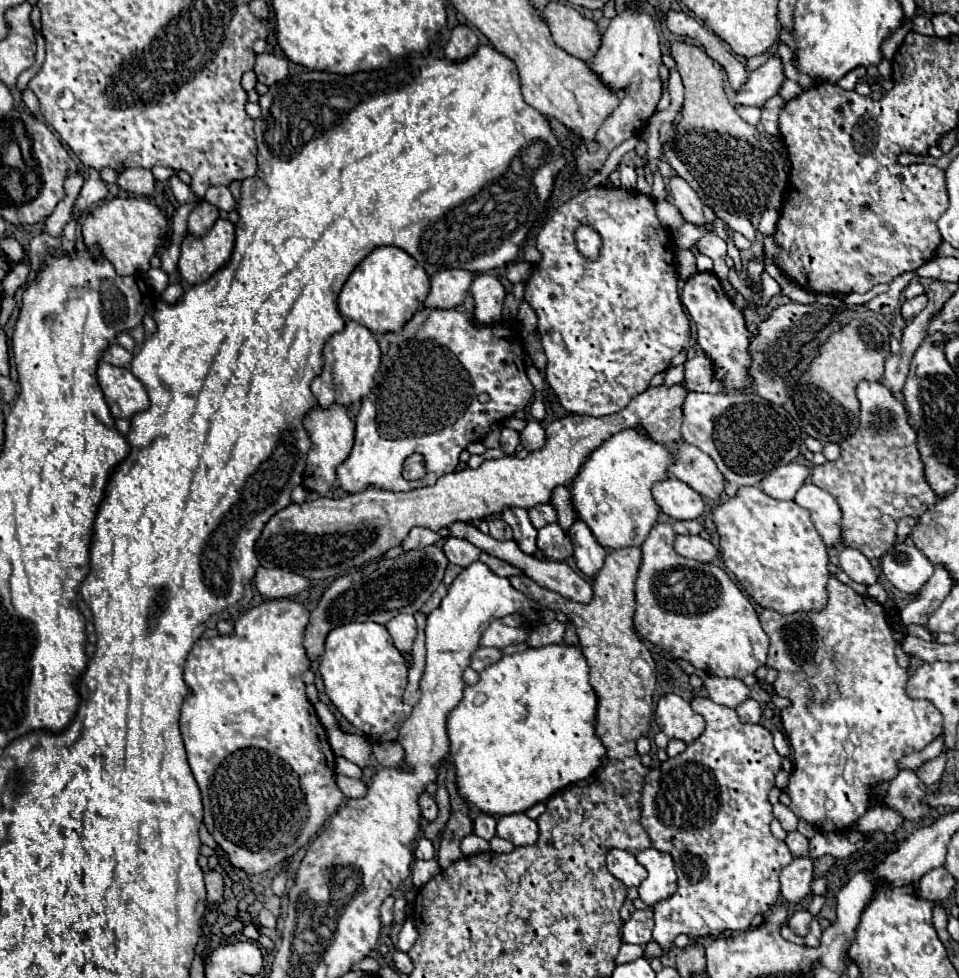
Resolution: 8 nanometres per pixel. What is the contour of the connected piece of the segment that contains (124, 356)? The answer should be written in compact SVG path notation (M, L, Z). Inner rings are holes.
M111 344L103 354L103 360L113 366L129 366L131 358L133 358L133 354L127 352L125 348L121 348L119 344Z

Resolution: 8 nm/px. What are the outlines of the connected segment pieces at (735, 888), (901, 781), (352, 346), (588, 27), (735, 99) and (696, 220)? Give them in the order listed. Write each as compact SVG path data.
M695 696L691 700L691 708L705 718L705 724L707 724L705 732L695 742L691 742L685 752L681 752L675 758L669 758L667 762L663 762L657 768L651 768L647 778L645 778L643 790L641 790L641 826L649 834L651 846L655 850L661 850L661 852L665 852L665 854L669 854L673 858L675 872L677 872L677 890L675 890L675 894L671 898L665 898L665 900L661 900L661 902L657 902L653 906L653 912L655 912L653 938L663 948L671 948L673 940L679 934L687 934L687 936L695 938L695 936L719 936L725 930L747 930L751 920L757 914L767 914L771 910L771 906L775 904L777 894L779 894L779 880L777 880L777 876L793 860L793 854L789 852L787 844L783 840L777 840L771 834L771 830L769 830L773 814L771 814L771 804L767 800L767 794L775 786L775 774L781 770L781 756L773 748L771 732L765 726L761 726L761 724L741 724L737 714L735 714L735 710L731 710L727 706L721 706L721 704L715 704L715 702L711 702L709 698L703 698L703 696Z
M901 770L895 780L891 780L887 792L887 806L895 808L903 818L919 820L929 814L929 806L921 804L921 798L927 794L925 784L913 770Z
M349 320L345 330L331 336L331 340L325 344L323 358L325 358L323 372L311 384L311 390L317 398L317 402L321 406L329 406L333 402L349 406L349 404L361 400L363 396L367 396L369 390L373 388L373 384L375 384L373 378L375 378L375 372L381 362L381 350L379 350L379 342L377 342L375 334L369 328Z
M549 2L541 12L541 18L547 22L553 42L559 48L583 62L591 62L601 42L597 26L591 20L583 18L575 8L563 2Z
M777 56L769 58L763 66L753 70L747 78L747 82L741 86L741 90L733 92L731 102L735 106L757 106L761 108L771 96L777 94L781 82L783 82L783 64Z
M671 176L669 178L669 194L673 196L673 202L675 206L681 210L683 218L689 222L689 224L695 224L695 226L703 226L705 224L705 218L703 218L703 202L699 200L699 196L691 190L691 186L679 178L679 176Z

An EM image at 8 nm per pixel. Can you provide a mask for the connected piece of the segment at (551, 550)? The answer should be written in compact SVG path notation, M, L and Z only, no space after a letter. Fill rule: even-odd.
M549 524L537 534L537 548L549 560L567 560L573 554L569 536L559 528L559 524Z

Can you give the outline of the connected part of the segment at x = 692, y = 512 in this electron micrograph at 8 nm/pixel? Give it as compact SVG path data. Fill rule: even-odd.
M669 476L653 486L653 498L661 512L675 520L693 520L703 514L703 498L685 482Z

